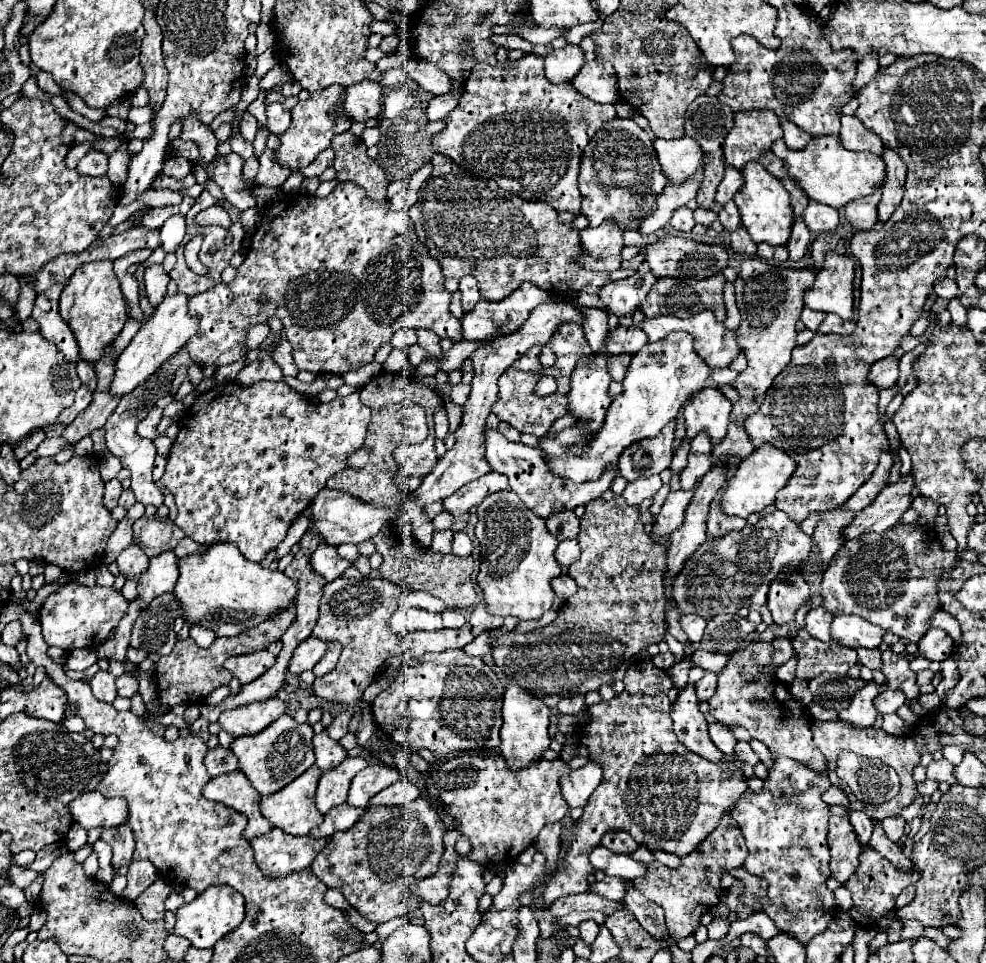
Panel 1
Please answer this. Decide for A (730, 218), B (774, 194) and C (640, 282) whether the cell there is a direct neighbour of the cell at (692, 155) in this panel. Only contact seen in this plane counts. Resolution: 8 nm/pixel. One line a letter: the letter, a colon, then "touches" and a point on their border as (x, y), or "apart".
A: apart
B: apart
C: apart

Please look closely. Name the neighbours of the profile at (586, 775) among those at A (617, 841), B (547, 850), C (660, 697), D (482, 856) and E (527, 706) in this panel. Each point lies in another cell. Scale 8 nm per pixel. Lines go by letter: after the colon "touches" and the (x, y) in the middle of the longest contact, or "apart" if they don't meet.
A: apart
B: apart
C: touches (599, 783)
D: touches (561, 789)
E: apart

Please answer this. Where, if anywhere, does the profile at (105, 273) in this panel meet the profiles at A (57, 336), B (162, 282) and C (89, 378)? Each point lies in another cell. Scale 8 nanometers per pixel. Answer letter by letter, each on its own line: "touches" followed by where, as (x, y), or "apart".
A: touches (67, 323)
B: apart
C: touches (86, 360)

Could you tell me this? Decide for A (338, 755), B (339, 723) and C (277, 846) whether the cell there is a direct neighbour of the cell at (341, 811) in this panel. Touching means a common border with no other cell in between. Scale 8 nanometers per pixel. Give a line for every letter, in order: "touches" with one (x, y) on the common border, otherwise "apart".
A: apart
B: apart
C: touches (317, 838)

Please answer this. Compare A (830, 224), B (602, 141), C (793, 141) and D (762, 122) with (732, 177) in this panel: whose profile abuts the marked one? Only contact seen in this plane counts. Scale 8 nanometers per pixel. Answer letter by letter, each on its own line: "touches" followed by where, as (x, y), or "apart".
A: apart
B: apart
C: apart
D: touches (731, 166)

